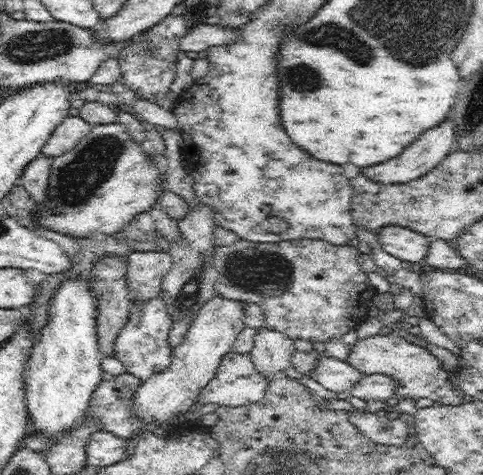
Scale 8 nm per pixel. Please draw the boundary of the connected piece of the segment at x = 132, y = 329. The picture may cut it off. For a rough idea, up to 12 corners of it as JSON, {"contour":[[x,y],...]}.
{"contour":[[161,291],[131,297],[113,357],[143,383],[167,370],[174,322]]}

